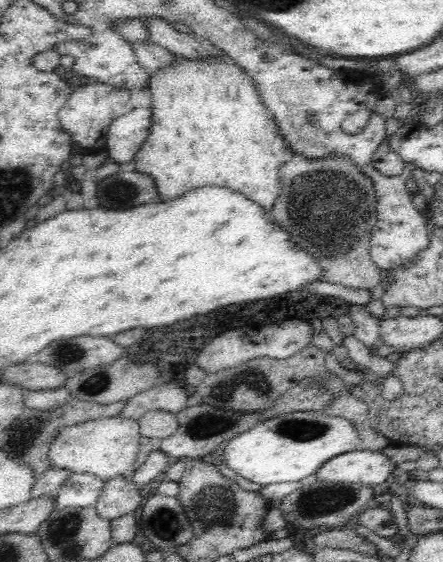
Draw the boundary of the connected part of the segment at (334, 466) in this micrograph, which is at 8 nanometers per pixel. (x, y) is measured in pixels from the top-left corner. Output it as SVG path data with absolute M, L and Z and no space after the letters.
M361 448L332 457L315 474L319 480L330 483L363 483L373 486L386 481L394 469L396 465L385 454Z

